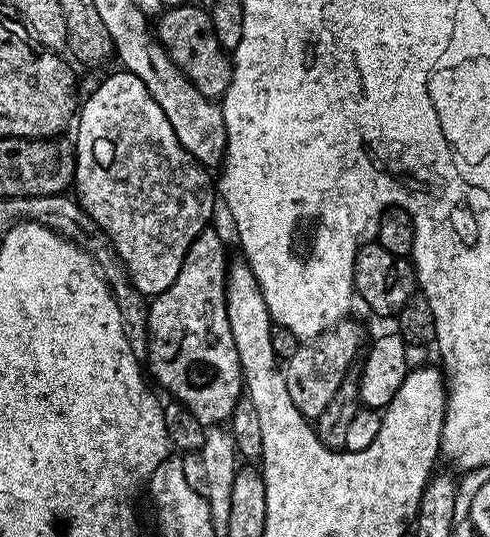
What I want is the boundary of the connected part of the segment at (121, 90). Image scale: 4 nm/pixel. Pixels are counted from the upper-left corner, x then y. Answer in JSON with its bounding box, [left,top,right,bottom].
[76,70,215,298]

